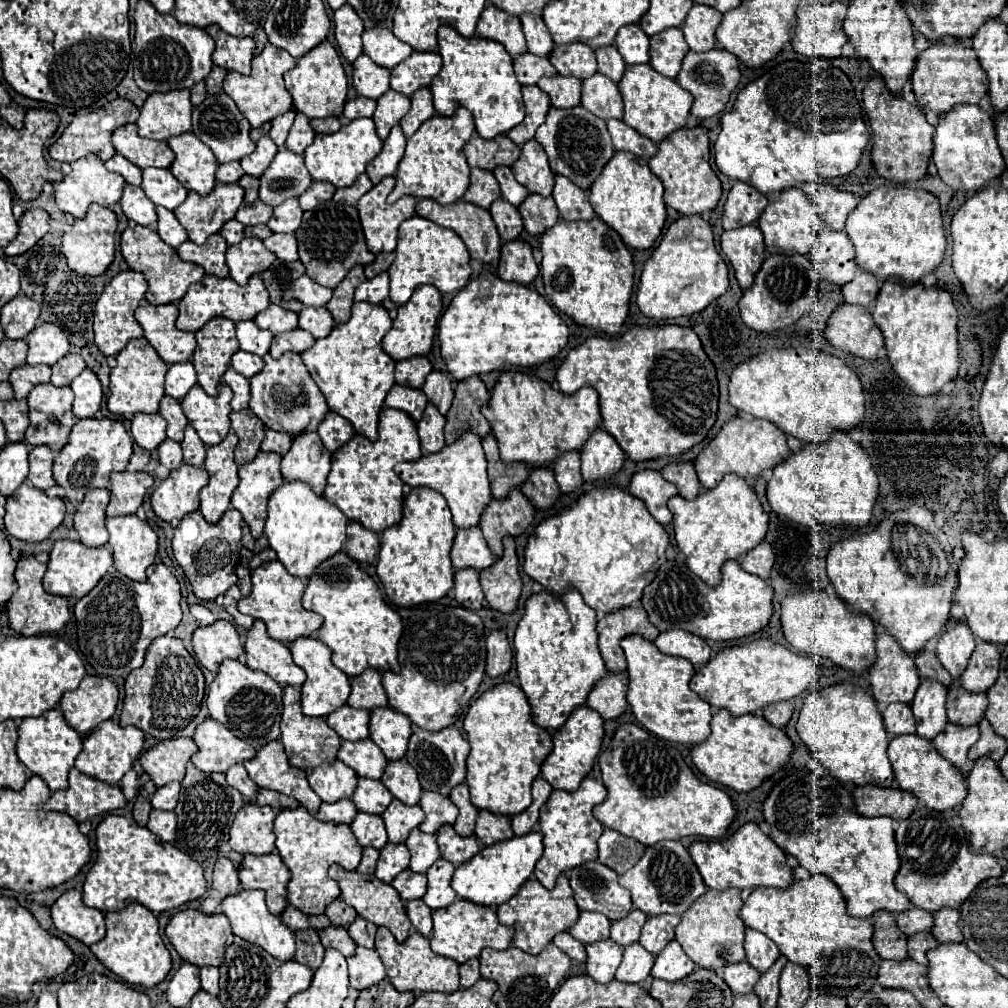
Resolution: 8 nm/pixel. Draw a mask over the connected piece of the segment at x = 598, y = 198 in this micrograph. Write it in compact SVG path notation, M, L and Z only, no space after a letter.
M615 151L599 177L593 181L589 201L593 211L603 221L607 221L609 227L621 233L623 241L629 247L635 249L649 249L659 239L665 225L667 213L663 201L663 183L641 157L629 151Z

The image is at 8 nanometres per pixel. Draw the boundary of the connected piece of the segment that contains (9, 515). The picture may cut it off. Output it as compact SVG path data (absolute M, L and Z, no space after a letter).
M23 483L5 503L5 529L29 543L43 541L63 523L65 503L63 499L47 497L45 491Z

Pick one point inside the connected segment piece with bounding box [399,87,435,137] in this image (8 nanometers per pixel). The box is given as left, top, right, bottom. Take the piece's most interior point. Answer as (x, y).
(422, 108)

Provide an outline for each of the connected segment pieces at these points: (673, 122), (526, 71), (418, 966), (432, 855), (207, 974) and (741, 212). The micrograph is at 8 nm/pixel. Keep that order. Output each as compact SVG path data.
M649 63L643 65L627 65L621 81L617 83L623 95L623 121L631 125L641 135L649 137L653 143L661 143L675 129L685 127L687 115L693 103L693 95L679 87L675 79L669 79L655 71Z
M525 51L523 55L517 55L513 59L513 63L515 63L515 75L521 85L535 85L539 81L539 77L543 77L543 75L551 77L557 73L547 57L537 57L529 51Z
M377 927L375 949L383 959L389 981L399 991L443 991L443 993L451 993L451 991L459 989L459 963L433 953L429 947L429 939L417 931L413 931L403 943L399 943L399 941L395 941L393 933L387 927Z
M413 829L405 841L409 853L411 853L411 869L417 873L425 873L441 855L435 841L435 835L423 833L419 829Z
M201 967L201 987L211 993L211 995L217 995L217 985L219 981L219 971L215 967Z
M735 181L727 195L727 203L723 207L723 229L727 231L755 223L765 205L767 205L765 195L761 195L747 183Z

